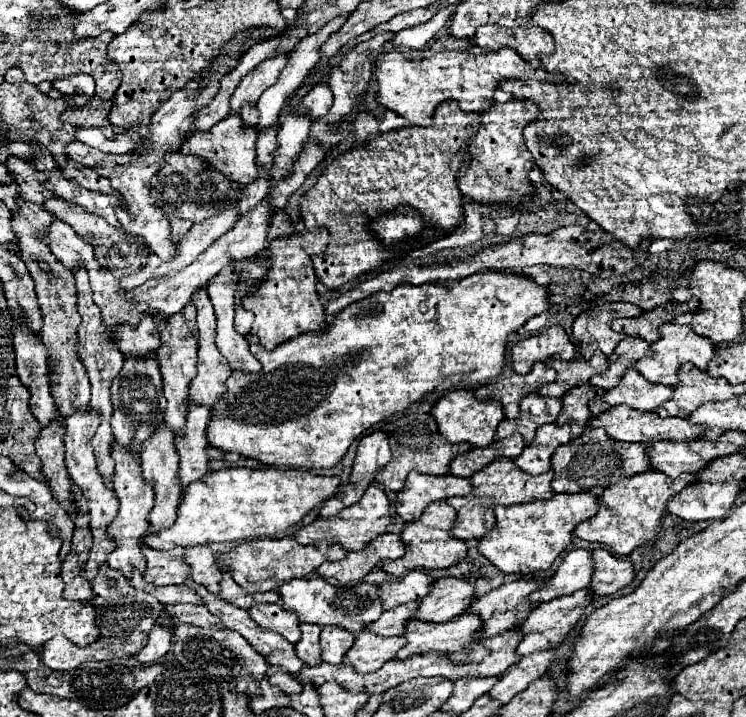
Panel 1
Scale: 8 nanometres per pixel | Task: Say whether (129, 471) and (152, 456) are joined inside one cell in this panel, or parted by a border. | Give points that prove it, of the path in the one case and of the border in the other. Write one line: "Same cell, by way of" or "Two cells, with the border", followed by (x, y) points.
Two cells, with the border (140, 463), (142, 476), (146, 482), (153, 486), (155, 494), (154, 507), (150, 510), (148, 516), (149, 528), (147, 535)

